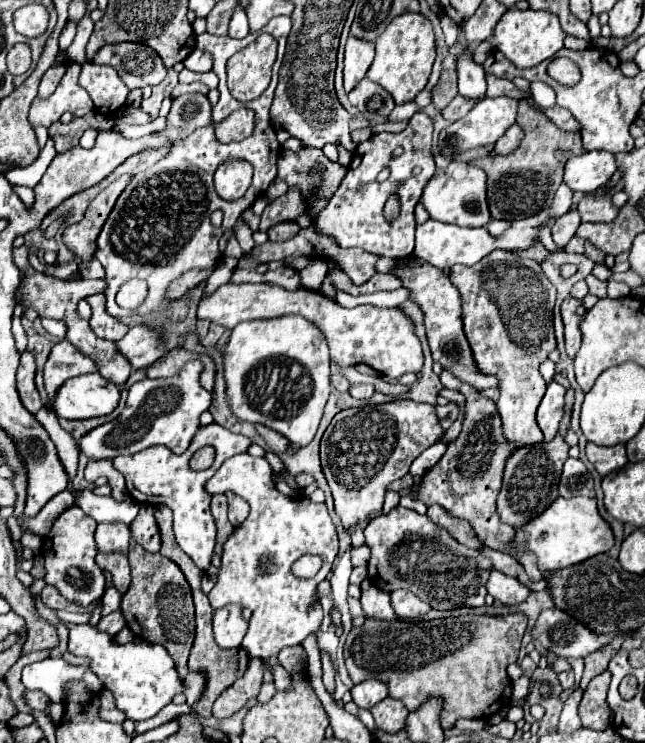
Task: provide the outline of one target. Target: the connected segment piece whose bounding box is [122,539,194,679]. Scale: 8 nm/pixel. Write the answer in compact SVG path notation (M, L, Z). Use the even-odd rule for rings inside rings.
M130 539L128 557L132 567L132 583L122 597L122 615L126 619L126 625L142 641L166 647L166 651L174 659L178 677L186 679L186 661L194 641L194 603L190 585L176 563L158 553L146 551L134 539Z

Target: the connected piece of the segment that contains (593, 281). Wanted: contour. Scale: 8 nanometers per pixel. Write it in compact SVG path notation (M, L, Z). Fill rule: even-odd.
M588 275L588 277L586 277L586 283L588 283L588 289L590 289L590 293L592 293L592 295L596 295L598 299L604 299L604 297L608 297L608 295L606 295L606 285L608 285L608 283L604 283L604 281L598 281L594 275Z

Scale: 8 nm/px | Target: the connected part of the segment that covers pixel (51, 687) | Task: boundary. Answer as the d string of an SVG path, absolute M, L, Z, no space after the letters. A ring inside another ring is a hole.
M50 657L24 667L24 685L28 689L44 691L54 703L64 703L64 685L68 681L82 679L90 691L102 691L100 679L90 671L90 667L76 667L66 663L62 657Z

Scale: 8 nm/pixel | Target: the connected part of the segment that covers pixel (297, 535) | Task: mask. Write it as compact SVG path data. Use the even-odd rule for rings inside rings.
M248 453L224 461L206 483L206 491L232 491L250 503L248 519L232 531L224 545L218 581L208 593L210 605L220 609L226 603L240 603L254 611L250 629L242 641L250 657L266 659L278 655L284 647L300 645L322 623L322 609L312 603L312 597L318 583L330 573L338 553L338 535L326 505L312 503L308 497L288 497L280 493L272 481L268 461ZM302 555L320 555L324 559L316 581L304 581L292 573L294 561Z

